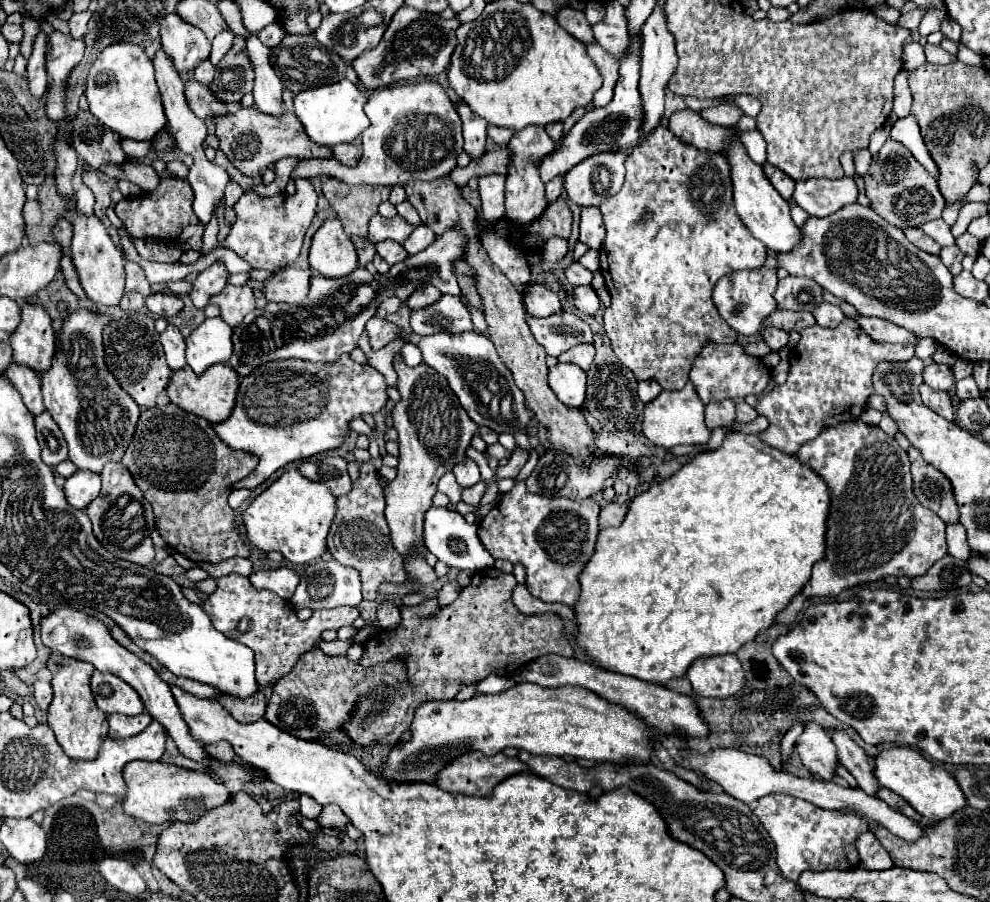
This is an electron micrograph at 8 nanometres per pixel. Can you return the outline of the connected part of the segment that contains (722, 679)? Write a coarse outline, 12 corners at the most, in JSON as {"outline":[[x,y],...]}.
{"outline":[[733,653],[699,657],[687,679],[703,697],[731,697],[745,685]]}

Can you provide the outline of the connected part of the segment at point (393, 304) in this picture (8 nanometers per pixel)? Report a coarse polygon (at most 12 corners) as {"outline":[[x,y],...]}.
{"outline":[[389,297],[379,305],[377,315],[395,313],[401,305],[399,297]]}

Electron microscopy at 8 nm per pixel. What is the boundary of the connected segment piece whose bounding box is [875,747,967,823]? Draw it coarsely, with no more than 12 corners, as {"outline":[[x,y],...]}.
{"outline":[[915,749],[875,757],[881,787],[929,823],[967,805],[955,777]]}

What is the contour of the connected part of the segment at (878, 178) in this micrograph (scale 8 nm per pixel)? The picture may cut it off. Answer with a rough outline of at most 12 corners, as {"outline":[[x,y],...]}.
{"outline":[[895,139],[863,179],[871,209],[905,229],[941,217],[937,181]]}

